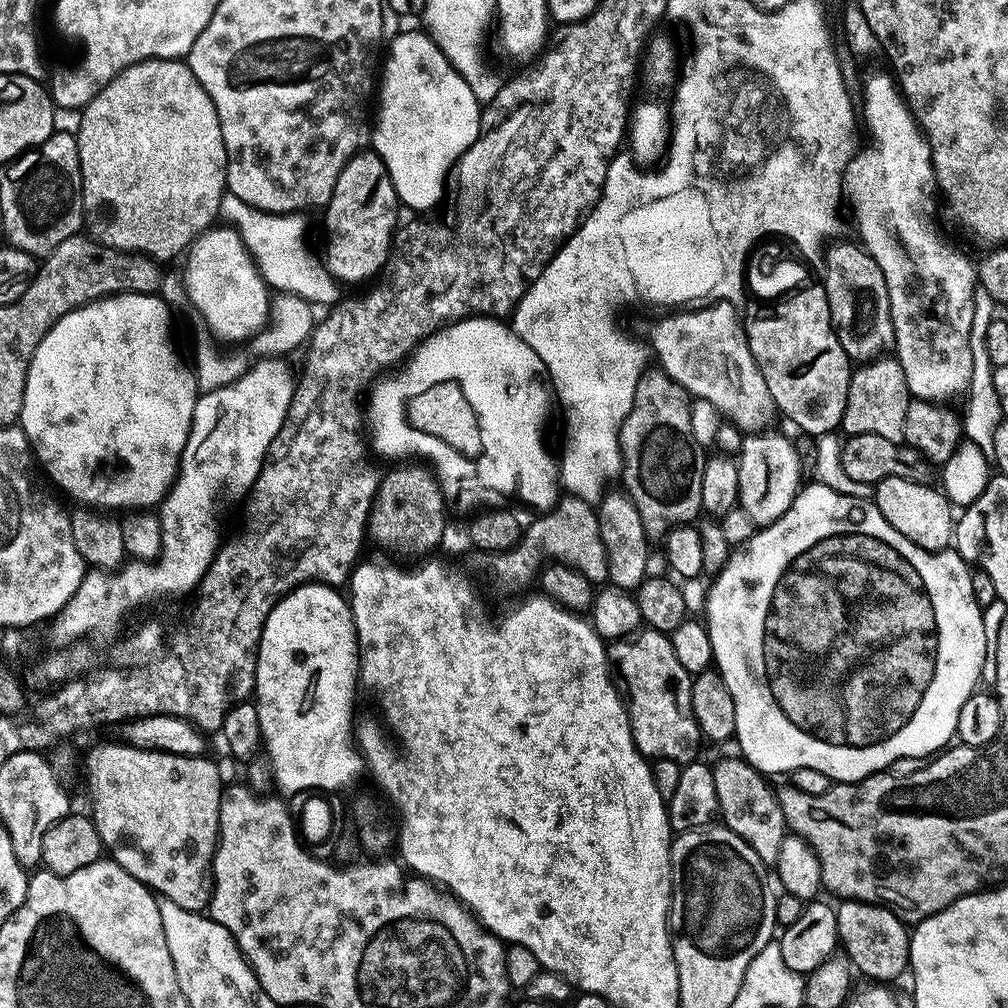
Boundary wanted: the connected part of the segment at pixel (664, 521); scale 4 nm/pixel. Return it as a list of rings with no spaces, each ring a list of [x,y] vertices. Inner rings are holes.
[[[663,370],[645,371],[634,406],[620,427],[623,491],[634,502],[650,538],[663,537],[671,528],[692,524],[702,512],[702,476],[705,454],[690,434],[692,400],[687,390]]]

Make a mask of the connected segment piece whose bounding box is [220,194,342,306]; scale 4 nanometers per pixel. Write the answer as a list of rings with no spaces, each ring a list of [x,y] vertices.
[[[228,194],[220,204],[220,216],[228,219],[225,221],[240,233],[269,289],[280,294],[296,295],[313,306],[335,306],[340,303],[341,285],[328,273],[323,259],[308,249],[308,240],[304,237],[308,224],[303,220],[303,215],[263,212],[254,206],[246,206],[242,198]]]

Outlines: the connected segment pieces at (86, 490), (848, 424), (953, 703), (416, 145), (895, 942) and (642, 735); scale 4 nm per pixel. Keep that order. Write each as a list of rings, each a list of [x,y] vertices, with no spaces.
[[[124,292],[121,296],[105,296],[102,300],[95,300],[92,304],[58,318],[58,322],[54,322],[46,338],[38,342],[38,350],[34,350],[30,370],[26,374],[24,401],[18,424],[23,428],[28,443],[32,445],[34,459],[42,469],[43,475],[49,481],[52,479],[70,499],[77,500],[80,503],[77,505],[87,506],[92,510],[100,510],[96,508],[152,510],[164,503],[164,497],[176,481],[176,476],[180,472],[180,459],[186,450],[186,442],[192,429],[198,389],[193,369],[188,364],[187,368],[183,358],[176,353],[176,344],[172,341],[171,315],[173,313],[170,308],[156,294],[147,296]]]
[[[873,358],[861,363],[853,371],[850,390],[846,398],[843,431],[848,436],[858,434],[878,434],[878,438],[890,438],[890,442],[904,443],[906,430],[906,410],[910,393],[906,386],[906,374],[895,358]]]
[[[819,482],[811,483],[805,483],[801,487],[790,506],[790,510],[786,510],[786,514],[782,514],[782,518],[778,518],[773,524],[756,530],[744,544],[729,552],[724,568],[714,576],[711,581],[713,584],[708,588],[708,597],[704,600],[705,617],[703,616],[703,619],[706,621],[706,627],[710,634],[710,646],[712,647],[715,671],[719,672],[721,678],[726,682],[726,690],[730,690],[730,698],[734,700],[734,722],[736,723],[734,740],[735,743],[740,743],[739,755],[761,774],[769,774],[768,772],[791,774],[799,768],[809,768],[810,770],[822,770],[822,774],[826,774],[829,781],[849,784],[855,780],[873,776],[876,772],[891,769],[893,767],[891,764],[895,760],[917,759],[916,761],[919,761],[921,758],[935,757],[937,753],[947,749],[953,743],[956,736],[956,727],[958,726],[958,710],[962,710],[966,698],[970,698],[972,693],[977,691],[979,684],[976,683],[979,682],[980,676],[982,677],[984,672],[984,659],[986,658],[986,630],[982,630],[984,613],[975,601],[972,590],[972,572],[966,561],[960,557],[959,552],[955,550],[945,550],[943,552],[922,550],[918,546],[914,546],[914,542],[910,542],[910,538],[902,538],[902,534],[898,534],[898,530],[894,530],[894,526],[890,526],[890,522],[886,522],[886,518],[882,518],[882,510],[878,510],[878,506],[871,499],[863,500],[860,497],[847,496]]]
[[[401,30],[391,37],[389,44],[392,45],[388,48],[388,57],[385,60],[383,57],[382,71],[378,76],[380,109],[374,112],[370,148],[382,158],[401,205],[405,209],[413,208],[416,211],[413,213],[424,214],[427,208],[434,207],[436,203],[439,205],[445,199],[450,173],[459,163],[460,155],[478,138],[482,104],[476,99],[474,90],[470,90],[466,78],[458,74],[427,31],[419,31]]]
[[[840,900],[835,905],[836,910],[836,935],[839,947],[844,948],[843,955],[850,961],[851,967],[869,976],[872,982],[892,982],[900,975],[905,975],[909,967],[908,955],[910,954],[910,932],[903,920],[898,919],[889,908],[881,904],[867,904],[861,900]]]
[[[644,626],[632,633],[630,636],[623,636],[620,640],[613,640],[607,645],[609,661],[614,665],[615,675],[618,677],[619,683],[622,685],[623,695],[626,697],[626,707],[628,710],[628,721],[632,727],[632,737],[636,743],[636,749],[640,751],[646,758],[651,758],[653,761],[658,760],[673,760],[681,766],[691,764],[697,759],[696,756],[700,752],[700,744],[702,745],[702,737],[700,728],[697,726],[696,719],[692,713],[692,681],[694,677],[682,666],[682,662],[678,662],[678,657],[674,655],[674,646],[671,639],[665,633],[654,630],[653,628]]]

